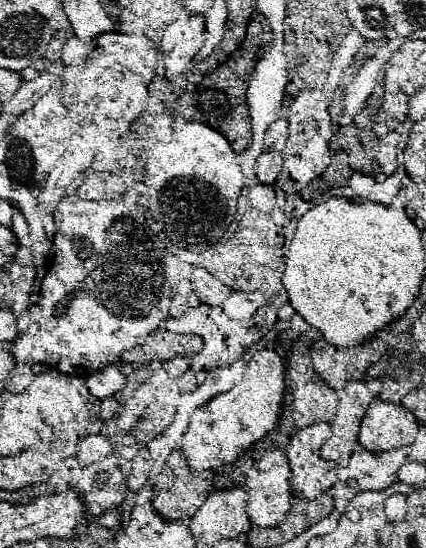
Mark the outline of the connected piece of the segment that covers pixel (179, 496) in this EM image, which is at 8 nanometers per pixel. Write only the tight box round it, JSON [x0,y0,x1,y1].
[151,450,211,522]

